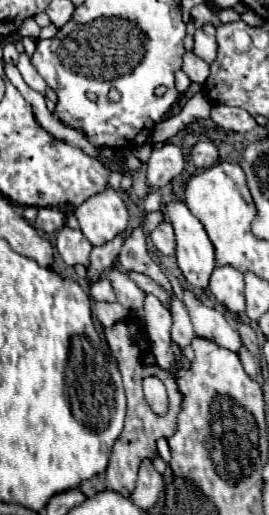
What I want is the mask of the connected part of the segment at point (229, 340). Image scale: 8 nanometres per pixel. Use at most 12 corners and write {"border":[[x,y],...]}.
{"border":[[192,290],[184,306],[194,332],[238,352],[240,334],[224,314],[204,306]]}

